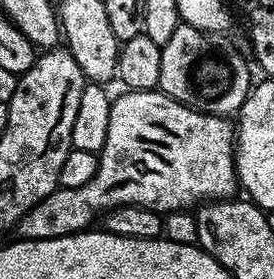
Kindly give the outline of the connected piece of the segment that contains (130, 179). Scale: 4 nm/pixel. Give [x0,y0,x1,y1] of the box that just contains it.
[17,90,238,239]

